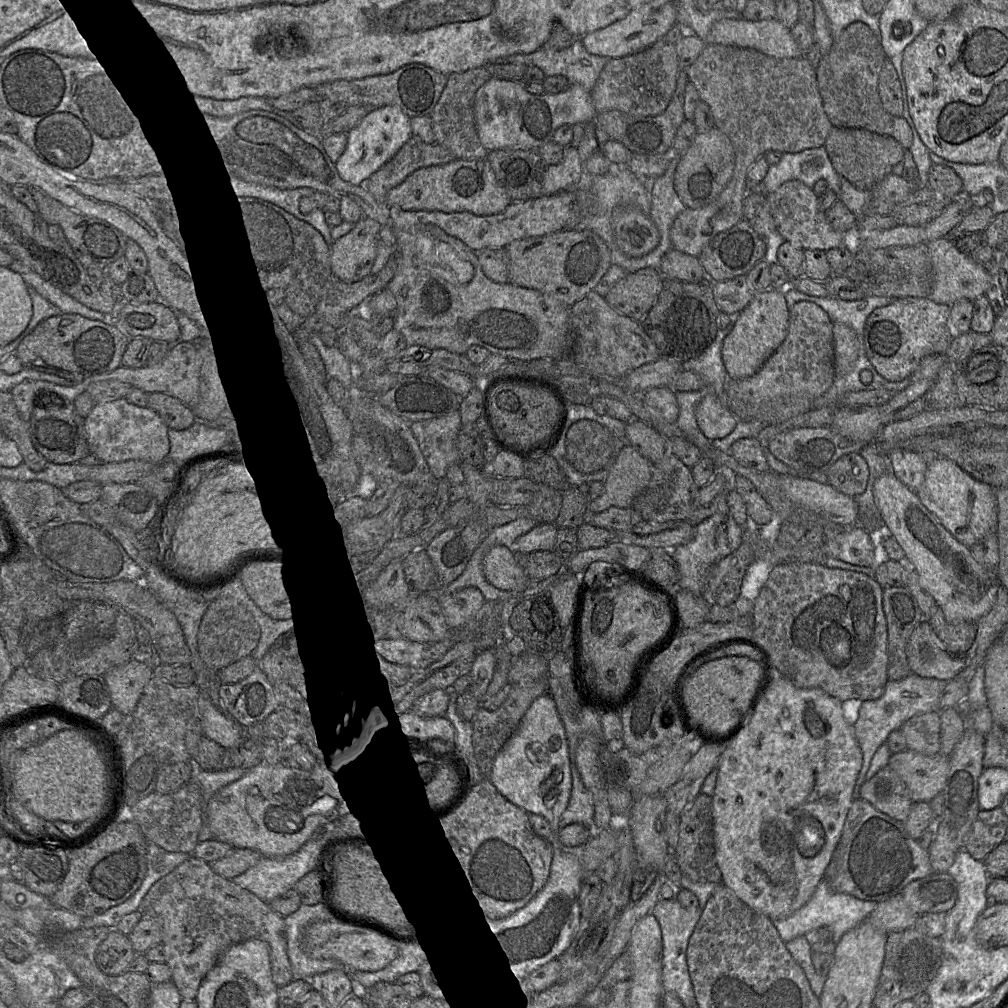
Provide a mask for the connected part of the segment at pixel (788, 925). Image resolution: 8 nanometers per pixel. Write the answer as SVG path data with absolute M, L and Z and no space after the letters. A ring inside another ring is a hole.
M824 879L804 906L791 915L776 920L775 925L781 939L786 944L799 936L806 936L810 931L820 927L828 928L832 933L833 941L837 944L846 932L865 921L877 904L878 902L861 900L848 894L836 892Z

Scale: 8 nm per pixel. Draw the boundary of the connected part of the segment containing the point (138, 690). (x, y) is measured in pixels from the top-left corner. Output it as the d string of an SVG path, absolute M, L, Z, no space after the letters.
M135 659L109 669L104 675L112 708L128 715L135 709L142 693L153 677L153 669Z

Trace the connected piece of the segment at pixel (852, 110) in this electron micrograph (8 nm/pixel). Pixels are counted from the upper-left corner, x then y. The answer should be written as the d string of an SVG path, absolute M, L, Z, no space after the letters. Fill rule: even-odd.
M862 22L849 24L833 39L827 55L816 68L823 108L831 123L842 128L861 128L893 137L905 149L912 144L912 131L903 116L891 115L883 106L878 92L878 77L886 59L881 39Z

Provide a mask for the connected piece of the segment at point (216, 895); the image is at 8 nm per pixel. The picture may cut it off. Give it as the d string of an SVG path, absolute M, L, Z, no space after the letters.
M192 856L160 879L146 894L138 911L143 918L156 918L161 923L165 963L182 999L195 1001L202 980L222 954L230 946L250 939L269 944L272 979L278 988L294 979L287 955L285 918L270 903L216 874L203 859Z

